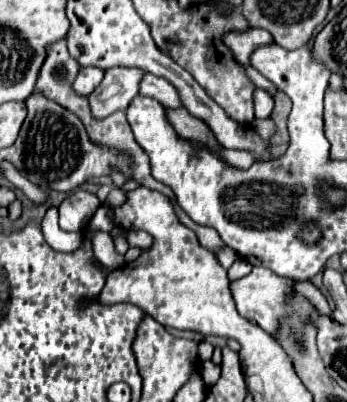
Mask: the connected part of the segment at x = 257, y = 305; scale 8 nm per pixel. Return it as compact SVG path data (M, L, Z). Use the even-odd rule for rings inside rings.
M254 266L248 276L230 282L230 292L232 292L234 304L236 304L236 310L240 312L240 316L244 316L246 320L256 322L256 324L258 324L262 330L266 330L268 334L274 334L274 332L276 332L278 320L280 320L284 314L298 312L302 318L314 318L314 316L318 314L316 308L314 308L306 298L294 294L288 278L276 276L272 270L268 270L268 268L264 268L264 266ZM286 294L294 294L294 302L292 302L292 304L286 304L286 302L284 302L284 300L286 300Z

